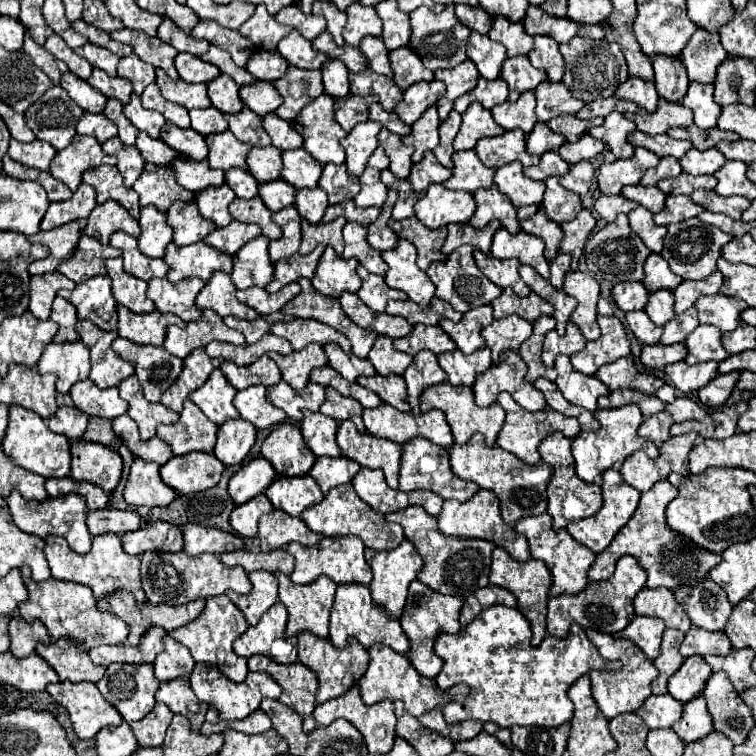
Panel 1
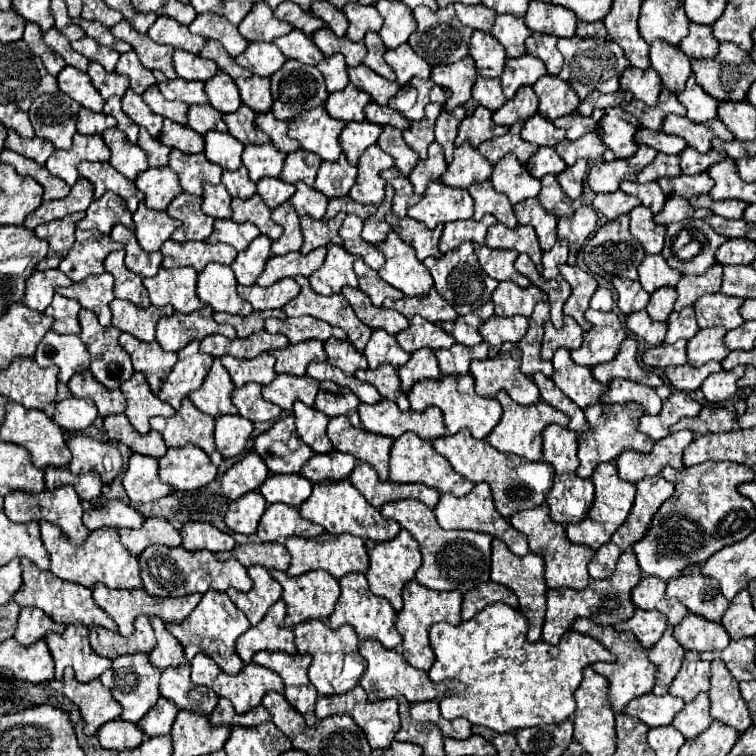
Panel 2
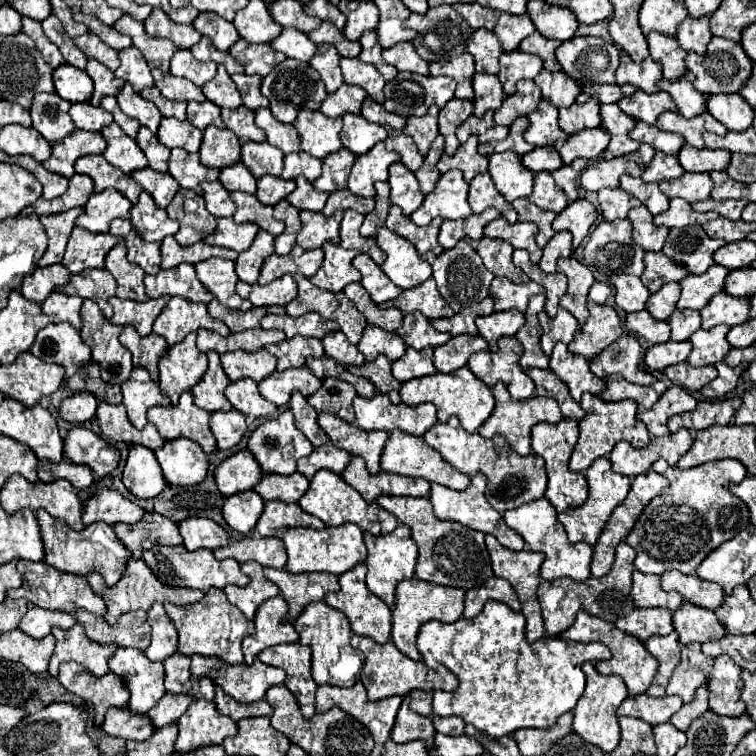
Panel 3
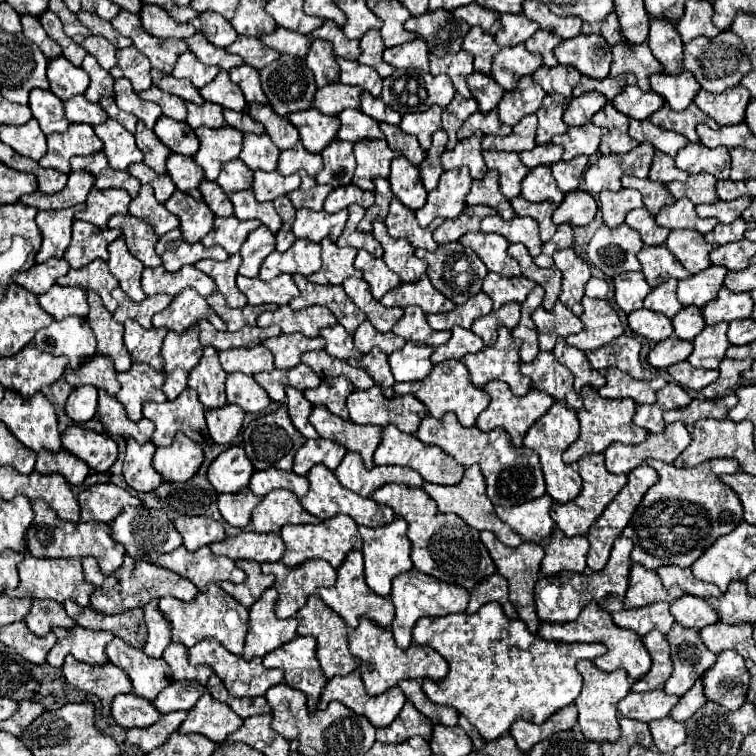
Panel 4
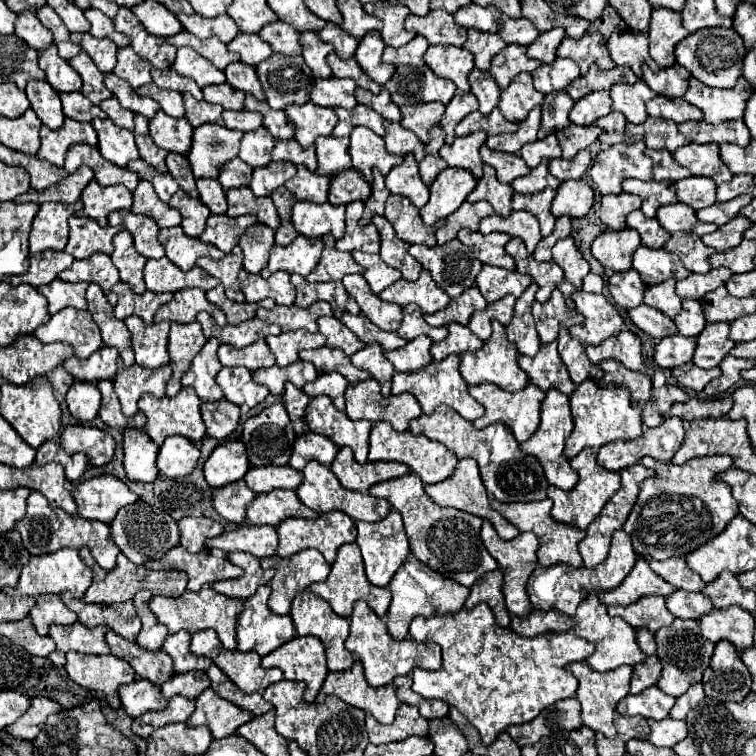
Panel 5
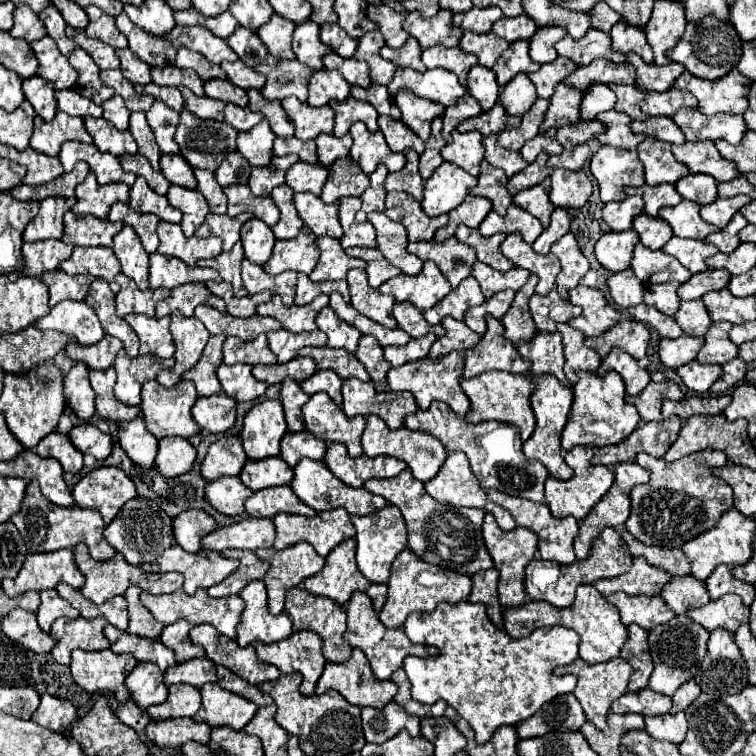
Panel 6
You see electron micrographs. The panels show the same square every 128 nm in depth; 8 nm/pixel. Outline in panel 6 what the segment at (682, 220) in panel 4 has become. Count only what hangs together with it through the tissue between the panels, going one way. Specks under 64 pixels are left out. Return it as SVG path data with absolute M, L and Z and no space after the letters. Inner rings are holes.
M682 200L678 206L660 208L658 216L672 226L674 236L680 236L680 238L706 238L708 234L716 232L718 228L704 222L700 218L698 210L700 210L700 206L696 206L694 202Z

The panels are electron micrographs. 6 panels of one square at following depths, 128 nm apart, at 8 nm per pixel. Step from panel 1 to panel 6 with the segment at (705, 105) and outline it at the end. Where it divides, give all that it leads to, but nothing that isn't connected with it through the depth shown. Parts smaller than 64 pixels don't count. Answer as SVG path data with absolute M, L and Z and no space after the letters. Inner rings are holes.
M628 54L628 62L632 66L636 64L636 84L646 90L656 90L656 92L664 92L672 88L676 76L680 76L686 70L678 62L670 62L666 66L646 64L640 56L636 56L636 62L634 62L634 54Z

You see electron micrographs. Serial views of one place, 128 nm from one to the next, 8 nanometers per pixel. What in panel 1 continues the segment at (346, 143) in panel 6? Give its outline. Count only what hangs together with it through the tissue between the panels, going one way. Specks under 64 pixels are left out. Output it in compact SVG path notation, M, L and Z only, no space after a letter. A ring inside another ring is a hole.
M324 164L324 172L318 186L326 190L330 204L352 200L360 191L359 179L348 174L344 164Z

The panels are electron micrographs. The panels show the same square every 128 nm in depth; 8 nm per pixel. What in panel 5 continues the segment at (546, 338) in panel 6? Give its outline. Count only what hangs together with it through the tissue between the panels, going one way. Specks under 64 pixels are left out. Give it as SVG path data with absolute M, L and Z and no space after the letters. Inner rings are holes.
M556 342L552 344L542 344L538 354L534 358L528 356L520 356L518 358L520 368L528 374L530 382L536 384L540 390L548 390L548 388L558 388L562 394L570 396L574 392L574 384L566 372L566 366L556 350Z

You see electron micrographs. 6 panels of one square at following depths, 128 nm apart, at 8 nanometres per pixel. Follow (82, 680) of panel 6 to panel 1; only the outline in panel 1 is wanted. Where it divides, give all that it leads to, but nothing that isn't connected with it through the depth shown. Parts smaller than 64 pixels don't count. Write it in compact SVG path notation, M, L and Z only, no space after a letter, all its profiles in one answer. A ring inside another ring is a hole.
M56 682L46 690L70 712L74 732L82 740L94 738L104 726L122 724L122 716L104 700L92 682Z

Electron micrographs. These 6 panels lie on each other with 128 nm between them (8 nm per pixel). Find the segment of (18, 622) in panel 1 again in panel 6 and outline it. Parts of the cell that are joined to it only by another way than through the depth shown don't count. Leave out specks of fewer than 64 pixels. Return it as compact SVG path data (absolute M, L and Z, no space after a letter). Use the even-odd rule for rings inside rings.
M54 588L42 590L42 592L40 592L40 598L42 598L42 604L40 604L36 616L38 616L38 624L40 624L40 628L42 628L44 632L50 632L52 622L54 622L56 618L60 618L60 616L66 616L66 618L76 618L76 616L80 616L78 610L72 608L64 598L60 598Z

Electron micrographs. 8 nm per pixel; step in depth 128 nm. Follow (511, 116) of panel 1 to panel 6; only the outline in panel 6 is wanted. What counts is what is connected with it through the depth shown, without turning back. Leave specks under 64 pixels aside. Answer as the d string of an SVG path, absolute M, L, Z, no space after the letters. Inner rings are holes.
M516 74L500 92L500 104L512 116L522 116L536 100L536 86L530 82L528 74Z

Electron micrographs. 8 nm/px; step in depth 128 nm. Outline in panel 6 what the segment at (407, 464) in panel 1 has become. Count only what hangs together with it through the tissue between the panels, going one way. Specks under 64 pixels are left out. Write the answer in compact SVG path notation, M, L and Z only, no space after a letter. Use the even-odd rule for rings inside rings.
M376 414L366 416L366 430L362 434L362 450L370 458L392 456L392 458L406 462L408 468L412 470L412 474L416 476L416 480L420 480L420 482L428 482L430 478L434 478L446 458L446 448L432 434L424 434L420 430L414 432L414 430L408 430L406 426L402 426L398 430L390 430Z

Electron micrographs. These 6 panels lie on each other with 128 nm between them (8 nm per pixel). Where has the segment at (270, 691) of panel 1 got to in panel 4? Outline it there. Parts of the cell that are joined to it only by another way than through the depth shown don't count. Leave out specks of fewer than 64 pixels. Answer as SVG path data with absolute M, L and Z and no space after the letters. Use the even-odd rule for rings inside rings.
M200 640L200 644L194 644L188 656L190 664L198 666L198 664L208 664L218 676L220 680L226 684L228 692L234 698L244 698L244 696L264 696L266 690L274 684L282 682L284 672L280 672L280 668L276 670L268 670L262 666L262 658L252 658L252 660L244 660L242 656L236 656L232 652L228 652L218 640Z

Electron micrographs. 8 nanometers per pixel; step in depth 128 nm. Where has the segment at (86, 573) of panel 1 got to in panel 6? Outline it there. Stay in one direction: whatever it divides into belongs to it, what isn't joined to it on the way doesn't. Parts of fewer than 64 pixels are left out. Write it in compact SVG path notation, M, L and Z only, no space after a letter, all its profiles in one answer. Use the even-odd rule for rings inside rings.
M36 480L28 482L26 496L22 500L20 512L16 516L12 516L12 522L16 524L20 536L24 538L24 542L26 542L30 552L54 552L54 550L70 548L70 546L76 546L78 542L84 542L94 560L112 560L114 554L116 554L114 548L102 536L106 524L104 524L100 512L88 510L88 508L80 508L80 506L62 508L62 506L50 504L42 496L40 486L36 484Z

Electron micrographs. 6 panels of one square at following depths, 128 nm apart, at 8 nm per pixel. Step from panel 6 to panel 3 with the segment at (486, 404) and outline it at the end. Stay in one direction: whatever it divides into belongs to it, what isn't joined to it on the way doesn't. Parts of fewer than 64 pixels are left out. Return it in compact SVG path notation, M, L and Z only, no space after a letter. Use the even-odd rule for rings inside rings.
M498 382L492 390L494 398L496 398L496 406L494 406L494 412L492 416L480 426L478 434L484 436L484 438L492 438L494 434L502 434L510 448L514 452L518 452L520 456L526 456L530 454L530 428L538 422L560 422L562 420L562 412L556 404L556 400L552 398L540 398L540 396L532 396L528 400L512 400L512 396L508 394L506 386L502 382Z

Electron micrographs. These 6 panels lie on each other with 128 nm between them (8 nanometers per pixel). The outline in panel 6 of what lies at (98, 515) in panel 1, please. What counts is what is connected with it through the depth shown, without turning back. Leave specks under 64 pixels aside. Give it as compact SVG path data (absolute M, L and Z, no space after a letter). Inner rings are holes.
M102 466L88 472L72 490L76 506L96 508L104 522L110 524L118 510L136 496L134 482L124 470L114 466Z

